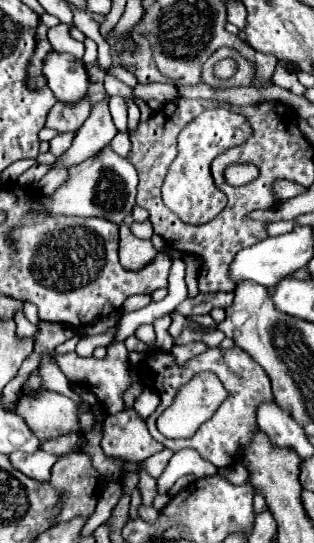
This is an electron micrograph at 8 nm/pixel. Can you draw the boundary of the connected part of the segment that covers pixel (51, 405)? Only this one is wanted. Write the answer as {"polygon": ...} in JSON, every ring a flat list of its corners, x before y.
{"polygon":[[40,392,34,398,24,398,20,404,20,416,40,436,40,442,64,436,68,432,84,432,80,428,78,404,58,392]]}

